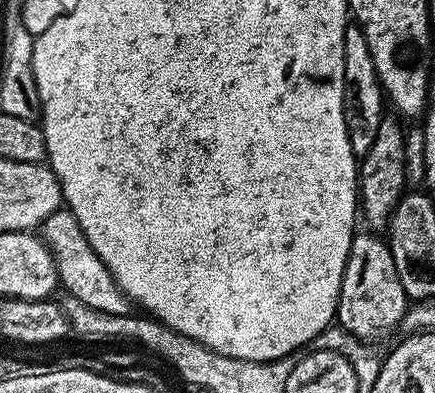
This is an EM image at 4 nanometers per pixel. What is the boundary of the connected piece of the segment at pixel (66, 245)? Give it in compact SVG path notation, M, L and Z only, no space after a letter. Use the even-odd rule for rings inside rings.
M61 208L48 216L43 221L41 237L55 261L59 286L66 293L77 296L77 300L81 300L81 304L89 304L89 308L97 308L97 312L109 312L113 316L132 313L131 299L125 296L125 292L121 292L109 268L105 268L101 256L93 252L93 244L85 240L85 232L81 232L81 224L77 224L77 216L73 216L71 210Z

